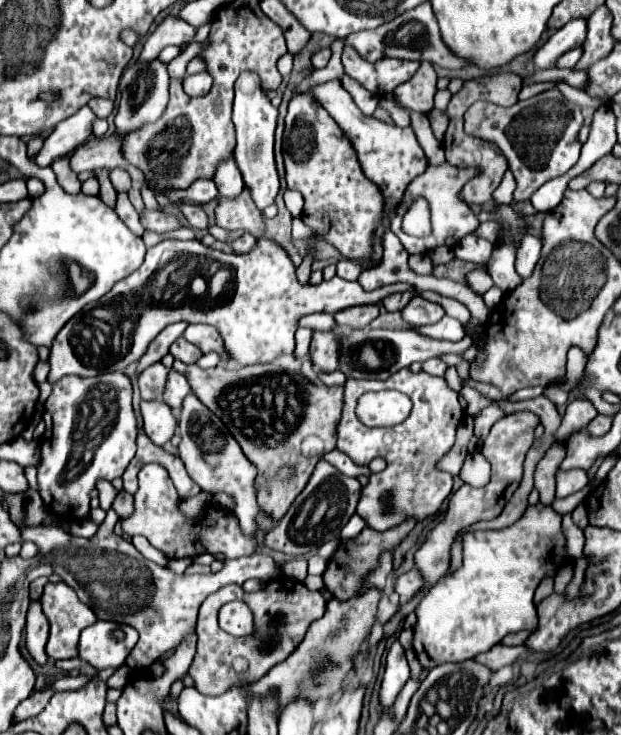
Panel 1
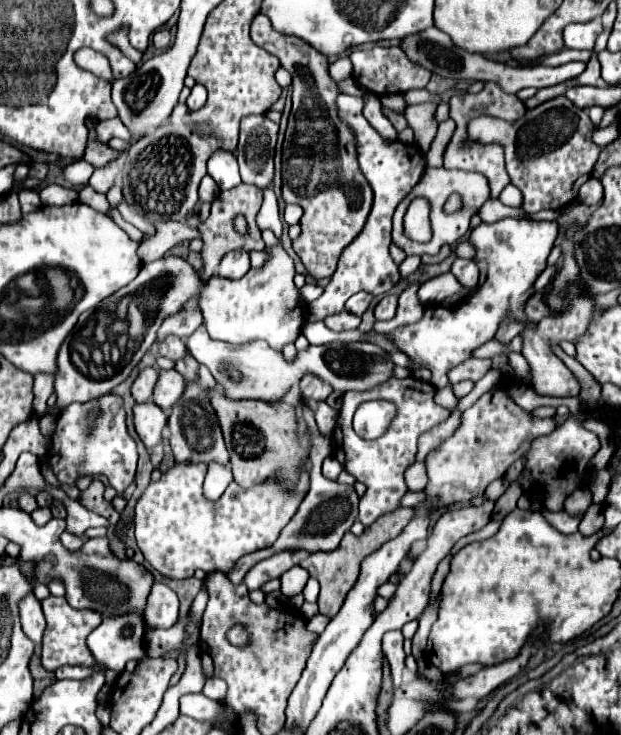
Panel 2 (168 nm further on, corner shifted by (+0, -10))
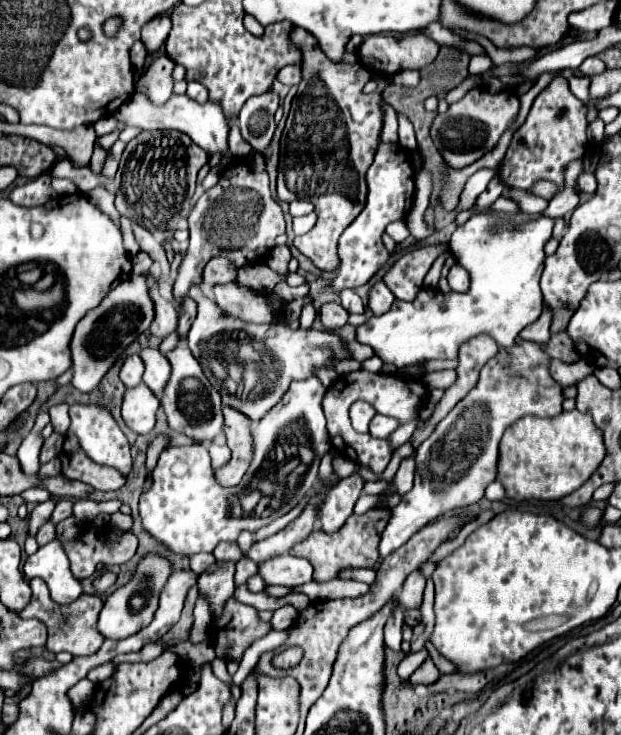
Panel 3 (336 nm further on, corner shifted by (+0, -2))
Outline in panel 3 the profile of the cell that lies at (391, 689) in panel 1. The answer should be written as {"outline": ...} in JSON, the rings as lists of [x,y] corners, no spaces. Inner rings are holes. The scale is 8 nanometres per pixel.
{"outline":[[[395,609],[385,625],[385,645],[393,651],[401,651],[401,627],[403,627],[403,611]]]}

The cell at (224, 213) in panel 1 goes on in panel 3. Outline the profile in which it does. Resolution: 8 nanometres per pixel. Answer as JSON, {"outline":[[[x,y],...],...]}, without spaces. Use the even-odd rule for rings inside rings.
{"outline":[[[235,159],[221,175],[219,183],[205,191],[189,215],[189,249],[179,267],[173,287],[177,307],[187,297],[193,281],[199,283],[205,263],[215,255],[227,255],[237,265],[251,265],[275,247],[275,237],[285,233],[285,219],[279,203],[271,197],[267,173],[251,171],[251,163]]]}

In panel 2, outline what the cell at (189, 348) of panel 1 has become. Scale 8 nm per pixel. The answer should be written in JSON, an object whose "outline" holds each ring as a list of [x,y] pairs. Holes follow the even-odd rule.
{"outline":[[[169,335],[169,337],[165,337],[165,341],[159,343],[159,355],[177,361],[181,355],[185,355],[185,343],[179,337]]]}

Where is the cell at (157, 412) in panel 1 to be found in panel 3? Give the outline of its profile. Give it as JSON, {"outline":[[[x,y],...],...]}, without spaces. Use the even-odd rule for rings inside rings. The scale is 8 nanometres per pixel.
{"outline":[[[145,383],[125,391],[121,415],[131,431],[147,435],[155,427],[157,409],[159,409],[159,399],[149,391],[149,387],[145,387]]]}

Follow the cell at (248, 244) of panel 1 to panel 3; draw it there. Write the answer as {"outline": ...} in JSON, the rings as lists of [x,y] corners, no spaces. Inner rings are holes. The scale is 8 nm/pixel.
{"outline":[[[223,255],[213,257],[205,267],[203,285],[213,287],[217,283],[229,283],[229,281],[233,281],[237,277],[237,271],[239,271],[239,267],[231,259],[225,259]]]}

